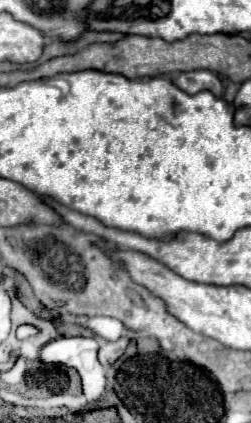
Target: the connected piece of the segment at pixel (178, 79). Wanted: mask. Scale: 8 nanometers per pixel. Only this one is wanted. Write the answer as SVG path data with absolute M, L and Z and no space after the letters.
M191 70L191 72L173 72L171 82L181 88L187 94L199 94L203 90L213 92L217 98L223 96L223 84L217 78L217 74L209 72L209 70Z

